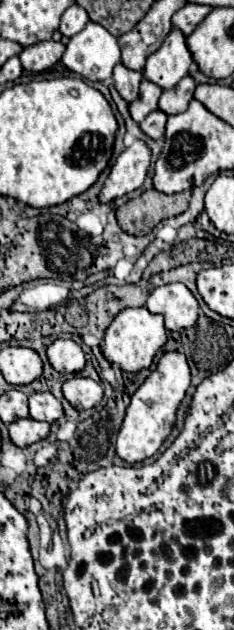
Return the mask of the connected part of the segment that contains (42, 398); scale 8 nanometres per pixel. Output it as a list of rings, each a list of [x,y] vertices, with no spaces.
[[[34,393],[30,397],[30,417],[36,421],[54,423],[64,417],[64,407],[52,393]]]

